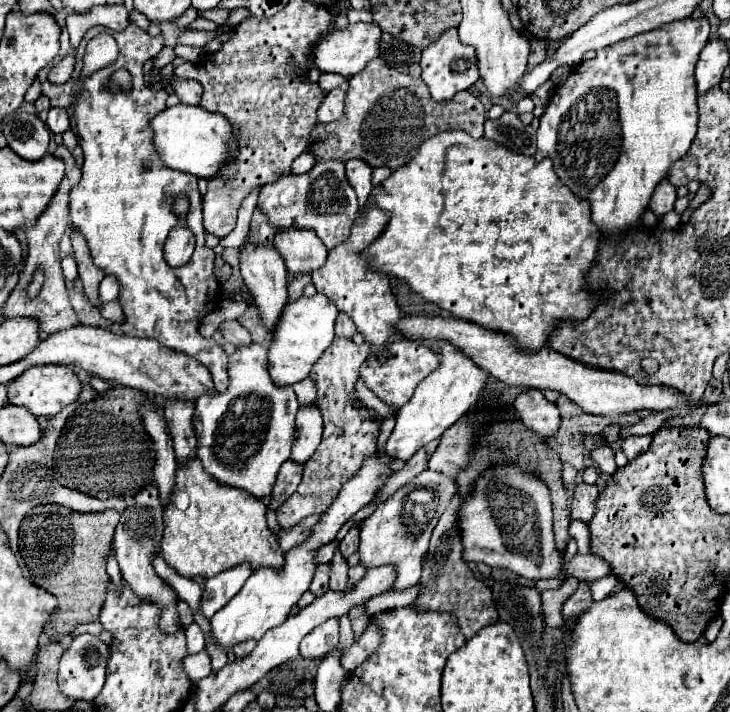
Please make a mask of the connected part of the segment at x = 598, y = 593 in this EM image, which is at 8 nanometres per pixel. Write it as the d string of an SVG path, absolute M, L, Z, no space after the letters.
M604 576L604 578L600 578L600 580L586 582L586 584L588 584L594 600L604 600L604 598L610 594L610 590L618 584L618 580L616 580L616 576Z

